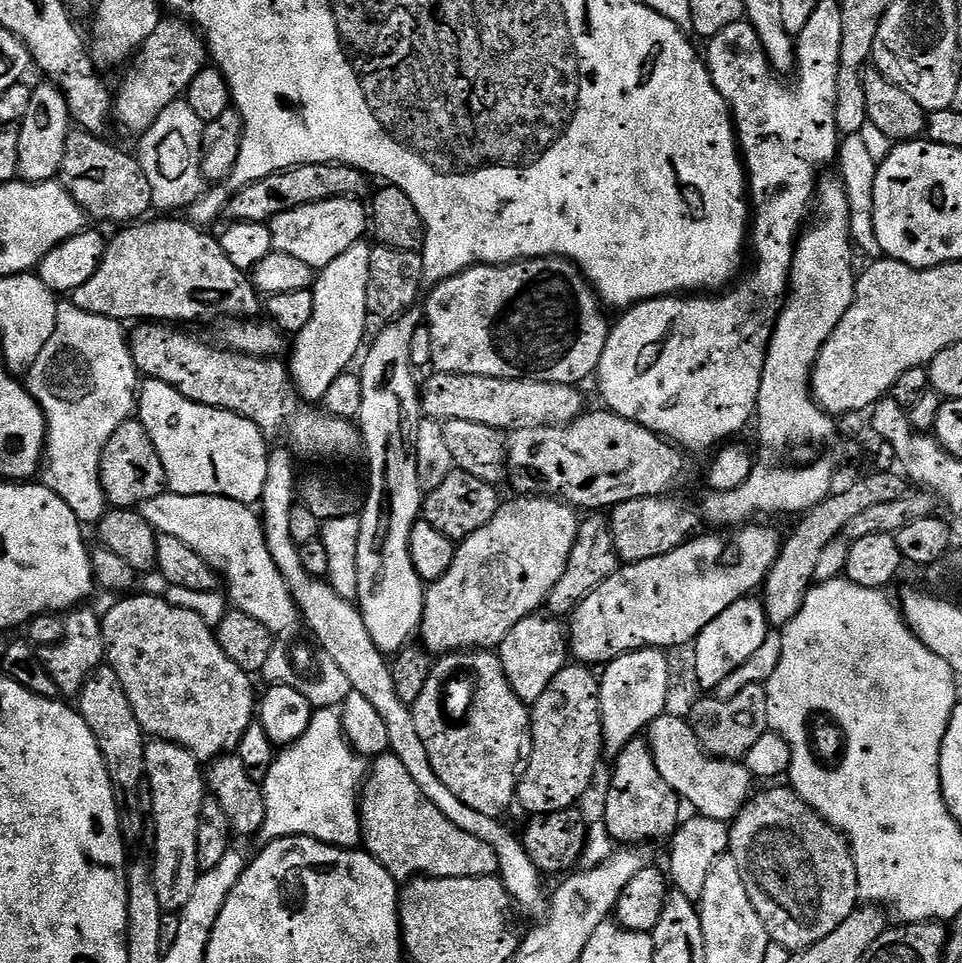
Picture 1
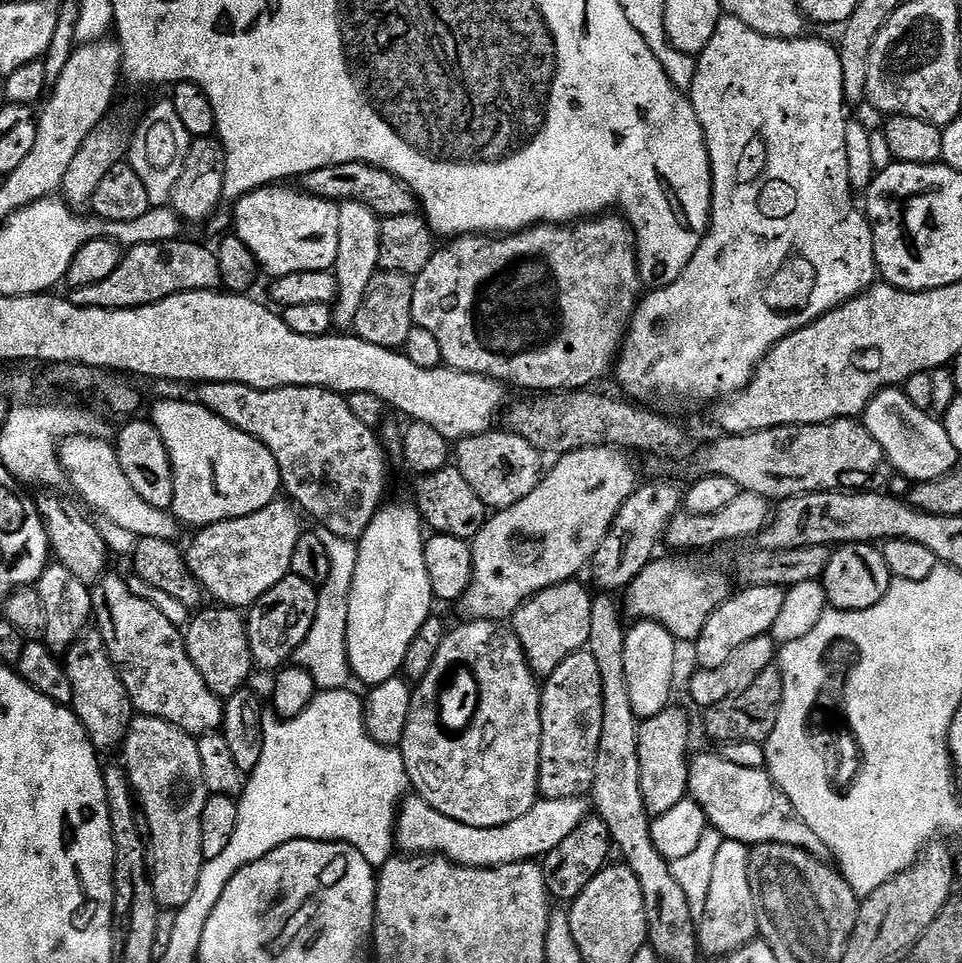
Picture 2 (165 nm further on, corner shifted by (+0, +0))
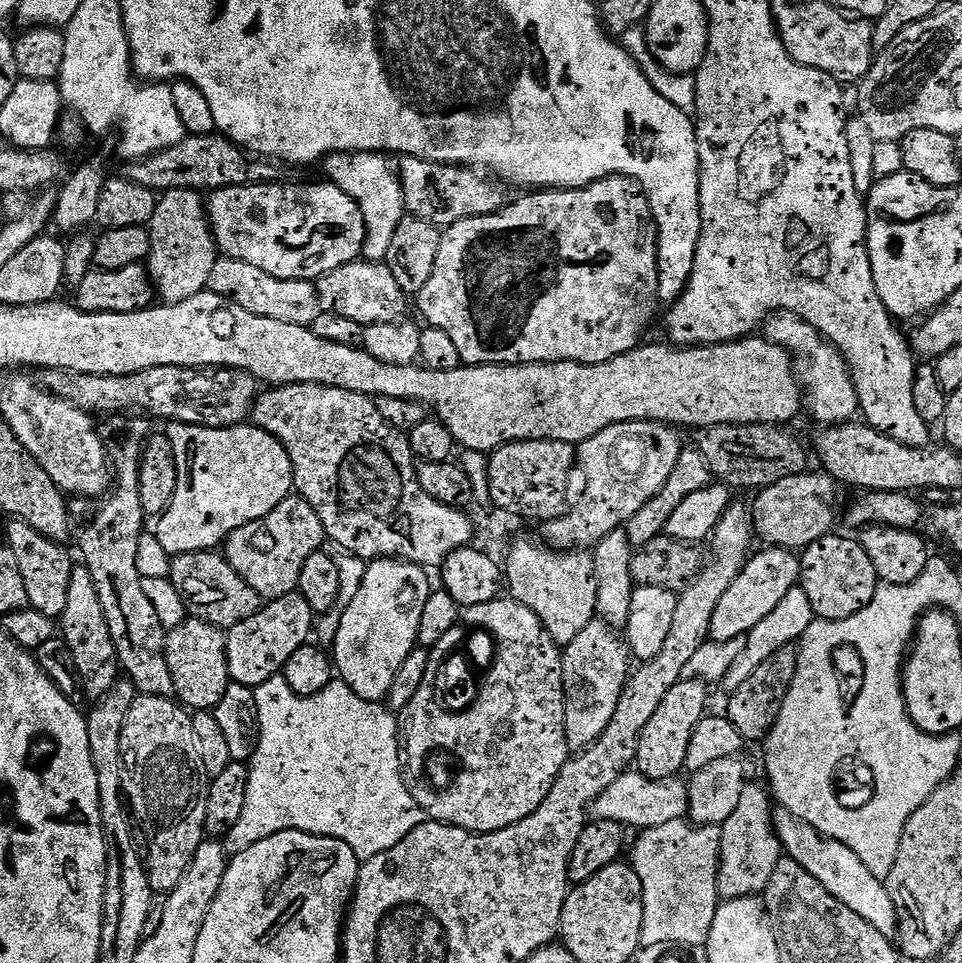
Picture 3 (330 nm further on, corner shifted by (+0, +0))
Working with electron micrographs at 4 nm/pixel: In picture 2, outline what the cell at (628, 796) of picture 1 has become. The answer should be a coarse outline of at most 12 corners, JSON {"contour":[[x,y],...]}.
{"contour":[[669,706],[639,721],[642,798],[655,818],[689,795],[692,724]]}

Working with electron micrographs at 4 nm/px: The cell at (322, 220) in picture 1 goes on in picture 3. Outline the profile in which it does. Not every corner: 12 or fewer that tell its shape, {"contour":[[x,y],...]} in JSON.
{"contour":[[243,184],[207,197],[227,259],[317,281],[361,259],[338,186]]}

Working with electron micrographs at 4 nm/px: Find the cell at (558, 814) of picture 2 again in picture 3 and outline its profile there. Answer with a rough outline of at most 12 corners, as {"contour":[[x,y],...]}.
{"contour":[[629,770],[592,804],[592,820],[643,830],[684,820],[683,779]]}

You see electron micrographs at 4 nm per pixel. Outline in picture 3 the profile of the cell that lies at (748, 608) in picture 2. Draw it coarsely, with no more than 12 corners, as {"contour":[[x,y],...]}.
{"contour":[[757,551],[718,601],[711,639],[747,637],[799,585],[800,556]]}

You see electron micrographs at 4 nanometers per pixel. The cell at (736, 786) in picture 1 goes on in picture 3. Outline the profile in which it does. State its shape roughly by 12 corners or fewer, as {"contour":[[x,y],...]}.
{"contour":[[782,807],[787,859],[878,934],[897,935],[887,883],[854,850]]}

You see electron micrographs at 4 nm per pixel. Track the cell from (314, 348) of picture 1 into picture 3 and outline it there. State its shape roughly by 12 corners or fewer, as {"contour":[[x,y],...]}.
{"contour":[[333,152],[327,183],[351,198],[363,259],[387,261],[406,215],[402,176],[379,152]]}

